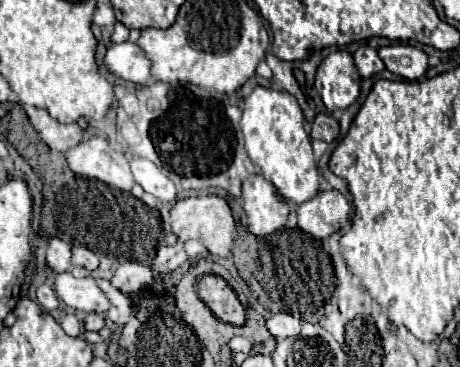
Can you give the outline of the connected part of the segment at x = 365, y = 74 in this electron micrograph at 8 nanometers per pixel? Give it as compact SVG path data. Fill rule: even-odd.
M367 44L359 46L357 52L353 54L353 58L355 58L355 66L357 66L361 78L369 78L369 76L373 76L385 68L381 58L377 56L377 50L369 48Z

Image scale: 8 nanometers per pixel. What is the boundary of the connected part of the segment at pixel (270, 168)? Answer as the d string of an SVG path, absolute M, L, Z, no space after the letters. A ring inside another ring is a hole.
M257 86L243 104L241 130L245 136L245 148L249 152L249 158L261 170L263 178L275 186L279 196L293 206L311 200L319 194L321 188L311 140L303 128L303 120L305 118L297 100L287 92Z

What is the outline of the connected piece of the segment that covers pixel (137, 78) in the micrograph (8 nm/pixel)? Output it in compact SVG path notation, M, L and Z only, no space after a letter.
M121 42L109 46L105 54L105 66L121 80L135 84L149 84L151 60L143 56L143 50L135 42Z

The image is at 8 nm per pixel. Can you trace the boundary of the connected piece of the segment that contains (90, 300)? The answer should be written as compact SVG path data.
M63 272L55 280L55 292L59 300L63 300L67 306L81 312L103 314L111 306L111 302L103 294L103 290L97 286L97 280L93 276L73 278L69 272Z

